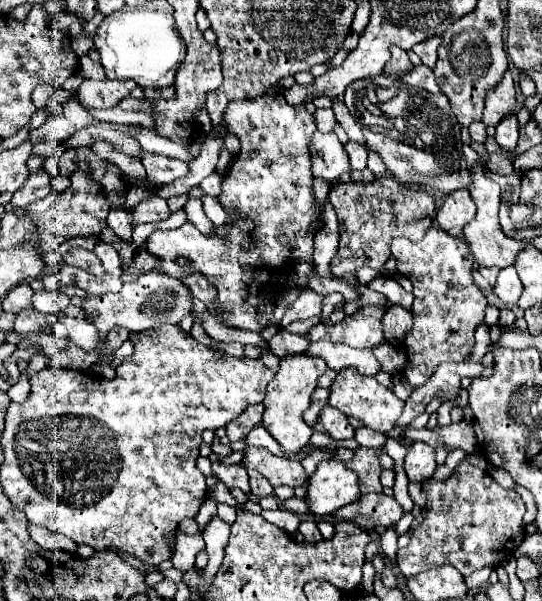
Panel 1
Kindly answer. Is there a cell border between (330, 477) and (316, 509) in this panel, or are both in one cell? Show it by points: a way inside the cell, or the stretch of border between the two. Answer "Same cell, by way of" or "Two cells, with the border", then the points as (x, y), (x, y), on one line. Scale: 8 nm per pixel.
Same cell, by way of (323, 492)

